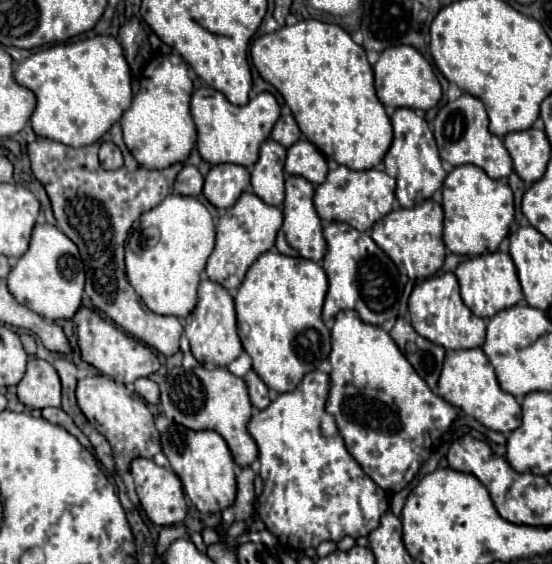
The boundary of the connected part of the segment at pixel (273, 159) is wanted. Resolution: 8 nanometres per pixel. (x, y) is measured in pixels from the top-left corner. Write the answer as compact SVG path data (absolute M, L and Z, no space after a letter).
M272 139L260 147L260 159L252 167L252 189L268 205L280 207L284 201L284 159L286 149Z

